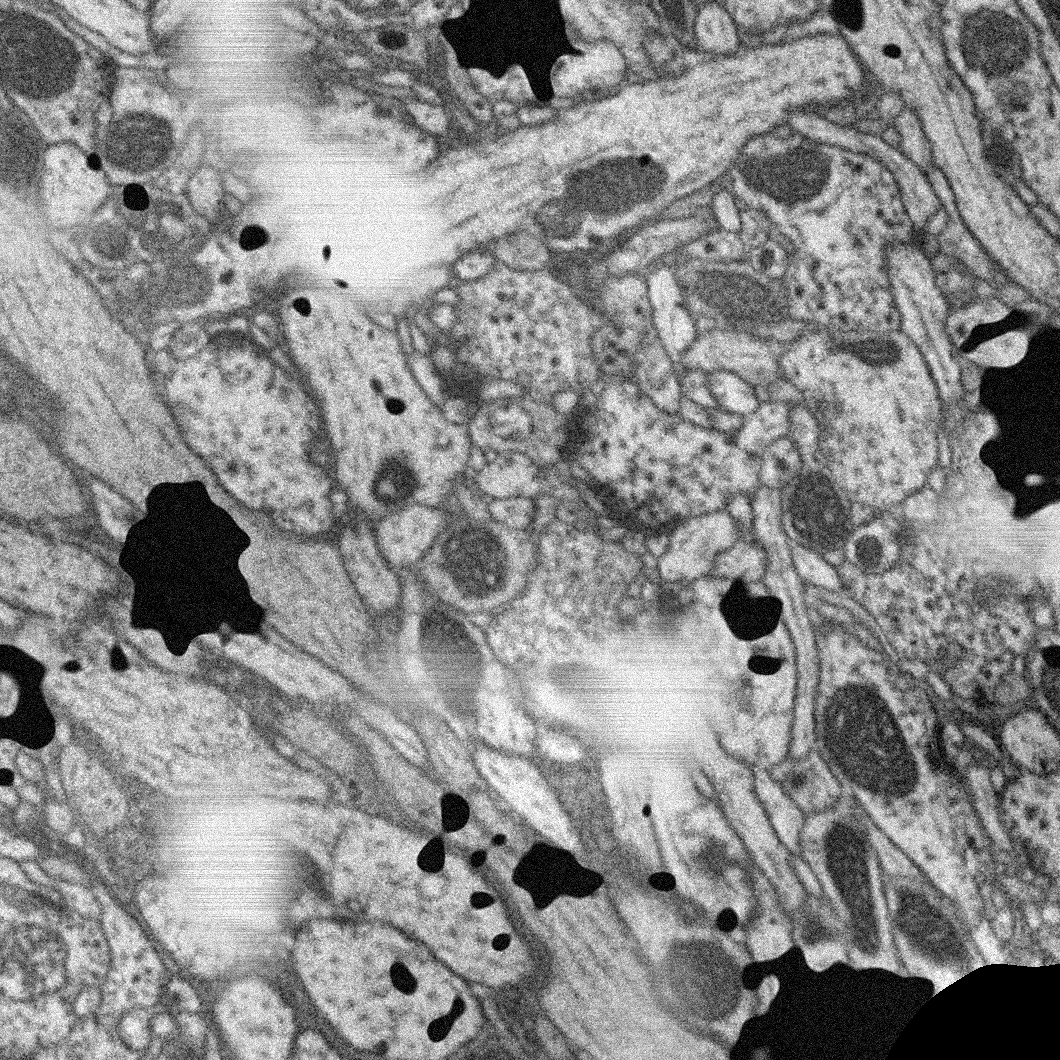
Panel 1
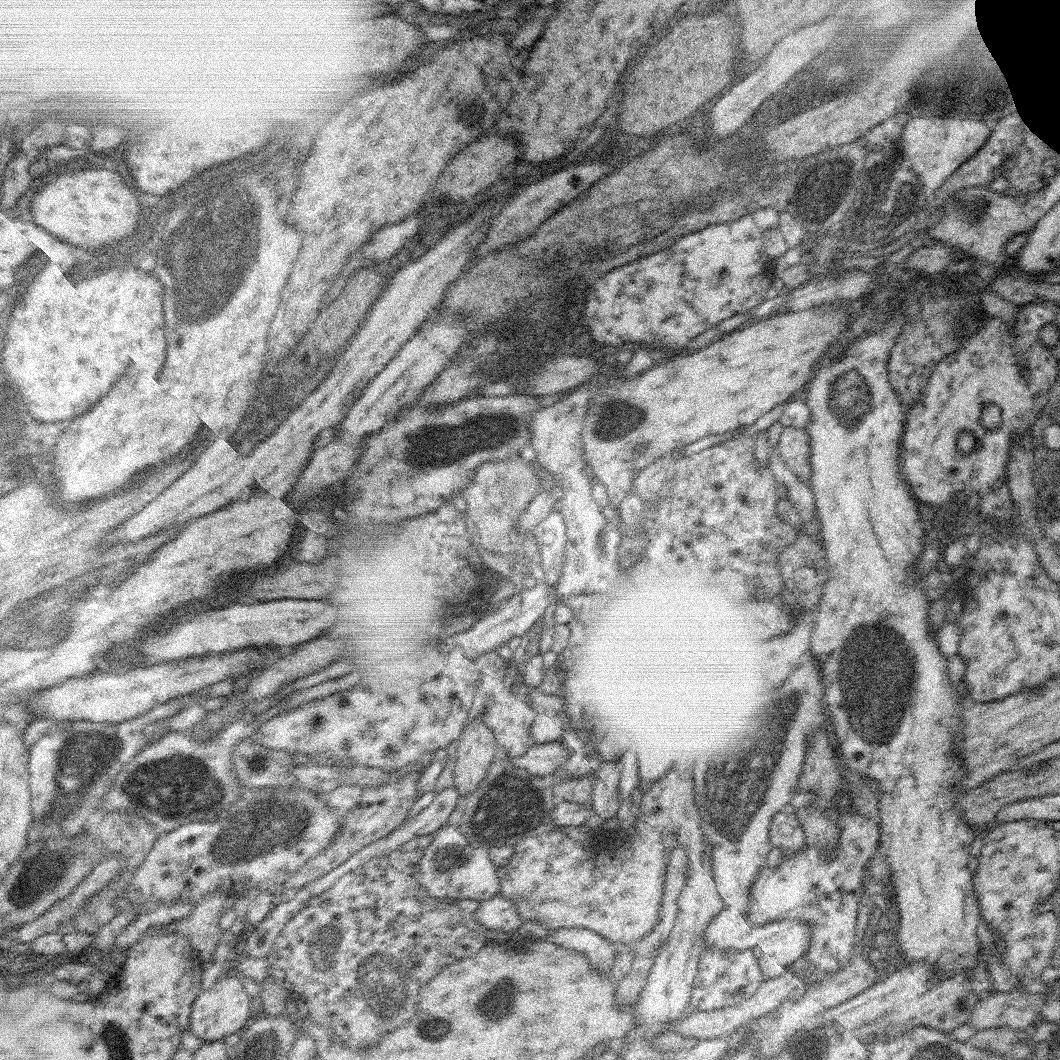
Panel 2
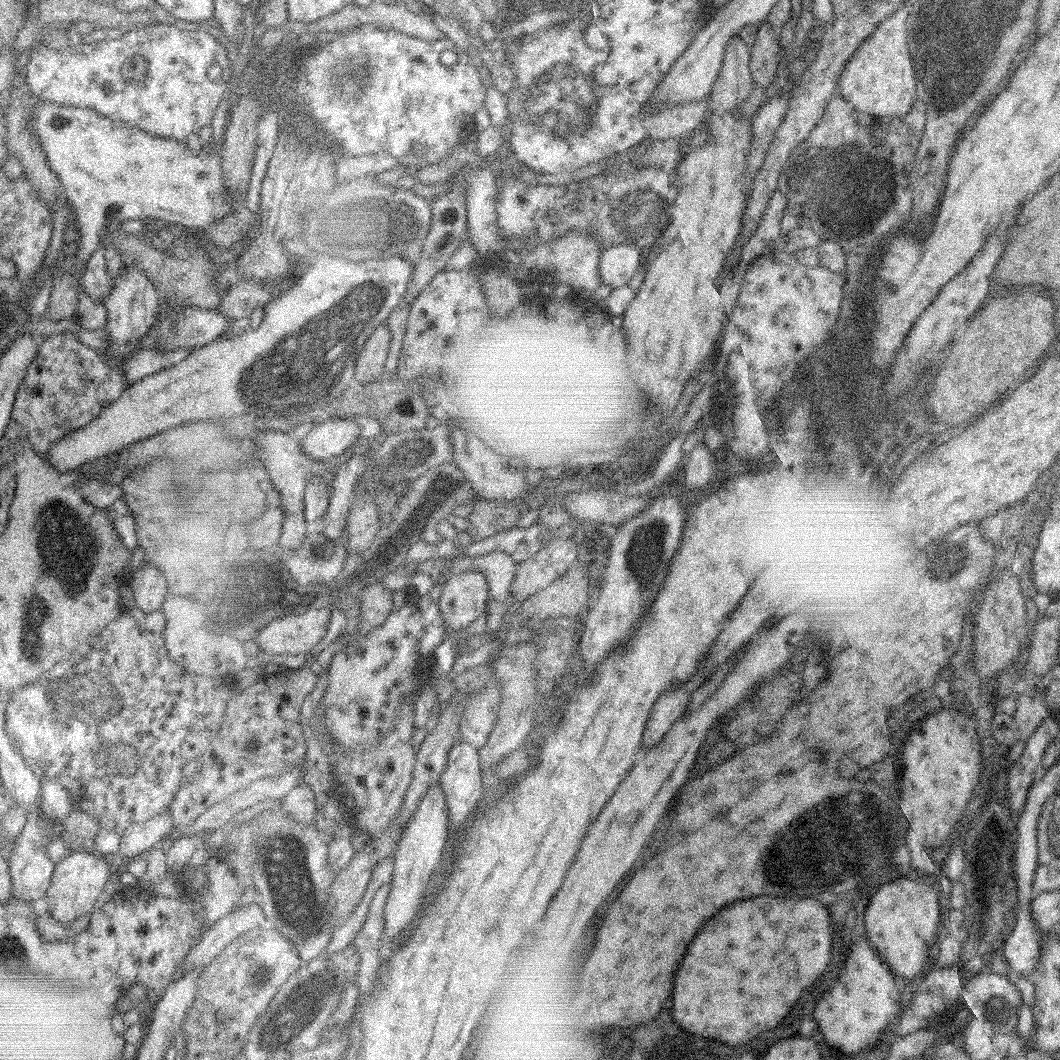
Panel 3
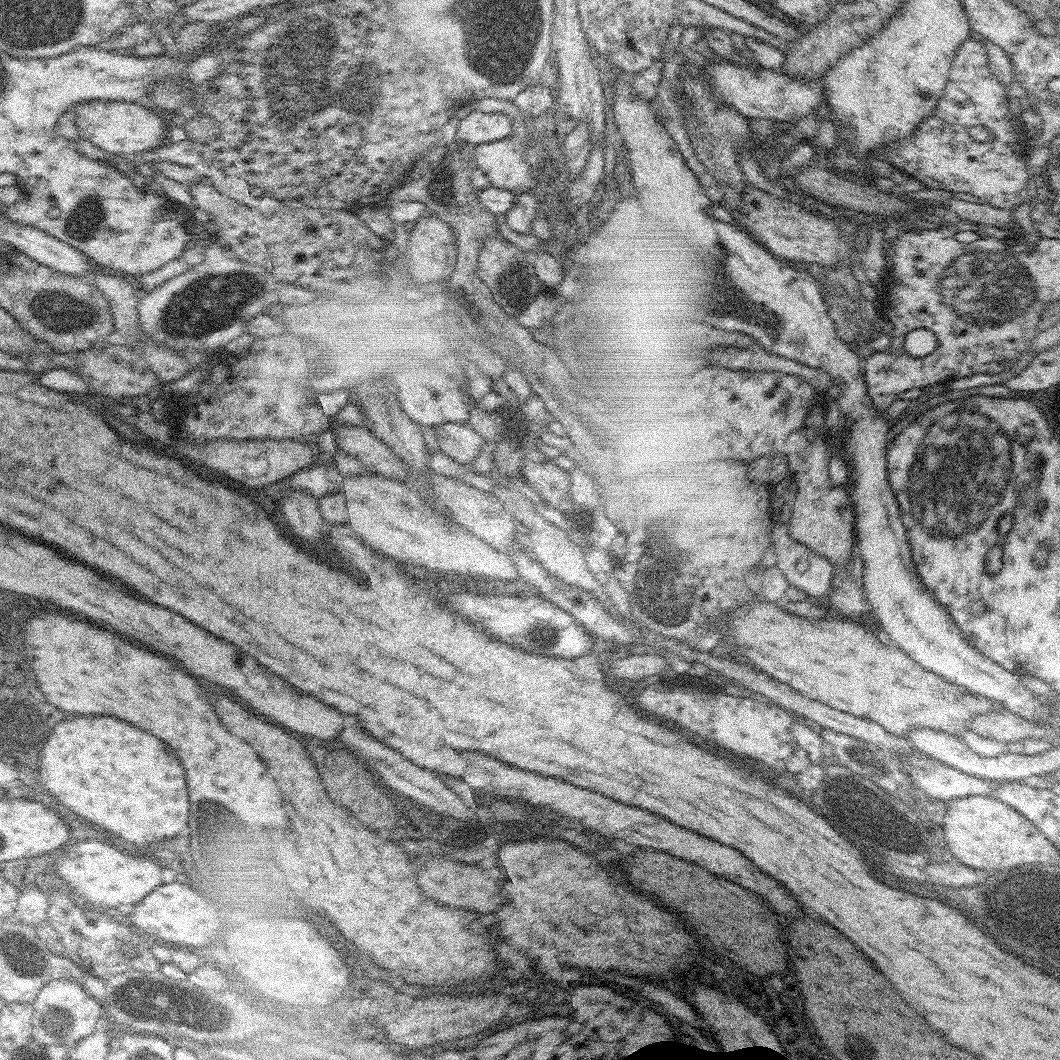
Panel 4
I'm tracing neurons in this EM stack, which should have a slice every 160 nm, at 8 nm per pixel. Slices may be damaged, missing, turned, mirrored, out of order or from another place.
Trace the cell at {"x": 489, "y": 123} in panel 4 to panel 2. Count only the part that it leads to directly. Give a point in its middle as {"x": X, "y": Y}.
{"x": 497, "y": 912}

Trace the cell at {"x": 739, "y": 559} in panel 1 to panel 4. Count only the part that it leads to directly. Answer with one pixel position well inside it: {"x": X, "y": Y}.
{"x": 430, "y": 252}

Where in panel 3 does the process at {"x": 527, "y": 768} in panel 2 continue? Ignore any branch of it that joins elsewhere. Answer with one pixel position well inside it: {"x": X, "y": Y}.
{"x": 288, "y": 470}

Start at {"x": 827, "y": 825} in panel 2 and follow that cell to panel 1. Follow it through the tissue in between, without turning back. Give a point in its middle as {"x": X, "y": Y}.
{"x": 755, "y": 228}

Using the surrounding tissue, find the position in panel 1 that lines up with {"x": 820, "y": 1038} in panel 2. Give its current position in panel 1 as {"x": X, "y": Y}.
{"x": 995, "y": 156}

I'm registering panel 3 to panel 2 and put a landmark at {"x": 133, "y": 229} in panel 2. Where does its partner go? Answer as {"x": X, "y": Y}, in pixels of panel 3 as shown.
{"x": 882, "y": 903}

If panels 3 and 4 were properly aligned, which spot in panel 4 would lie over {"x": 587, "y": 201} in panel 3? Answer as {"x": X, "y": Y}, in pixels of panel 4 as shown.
{"x": 863, "y": 525}

